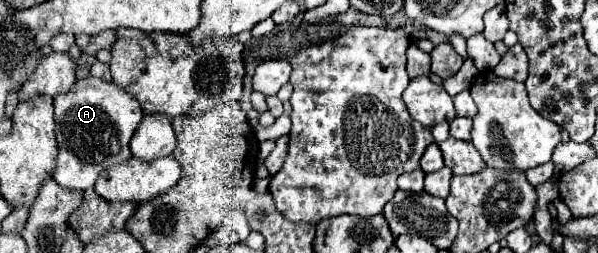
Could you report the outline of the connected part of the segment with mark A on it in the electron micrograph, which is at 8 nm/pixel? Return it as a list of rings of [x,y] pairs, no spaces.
[[[89,75],[73,83],[67,93],[55,97],[55,133],[57,133],[57,165],[53,179],[69,189],[89,189],[101,171],[131,157],[129,139],[135,133],[143,109],[139,101],[113,81],[99,81]]]

